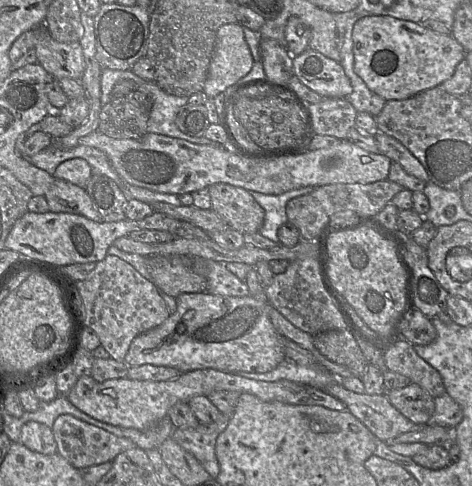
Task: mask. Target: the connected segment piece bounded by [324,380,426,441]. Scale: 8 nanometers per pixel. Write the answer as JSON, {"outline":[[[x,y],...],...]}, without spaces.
{"outline":[[[340,380],[328,384],[324,390],[340,399],[380,440],[392,441],[402,433],[420,430],[426,425],[416,424],[405,417],[386,394],[358,394],[347,390]]]}

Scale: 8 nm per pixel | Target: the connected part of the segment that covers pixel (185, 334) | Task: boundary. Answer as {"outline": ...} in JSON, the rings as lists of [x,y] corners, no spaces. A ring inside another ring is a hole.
{"outline":[[[209,292],[183,293],[175,299],[177,309],[174,313],[162,324],[133,339],[124,360],[129,367],[152,364],[173,367],[181,373],[206,368],[230,373],[262,373],[274,369],[286,359],[283,347],[285,337],[282,337],[273,326],[266,299],[257,299],[250,295],[220,296]]]}

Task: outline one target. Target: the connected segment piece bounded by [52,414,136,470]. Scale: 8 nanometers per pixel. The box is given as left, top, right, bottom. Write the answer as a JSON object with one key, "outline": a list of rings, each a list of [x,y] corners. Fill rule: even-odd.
{"outline":[[[70,414],[60,415],[55,420],[52,430],[58,453],[77,470],[106,462],[113,462],[120,453],[136,446],[129,438],[118,437]]]}

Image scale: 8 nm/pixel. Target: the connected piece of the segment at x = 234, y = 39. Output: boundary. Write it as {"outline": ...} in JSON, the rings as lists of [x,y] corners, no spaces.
{"outline":[[[239,23],[222,25],[216,35],[203,92],[213,99],[234,87],[251,70],[254,59]]]}

